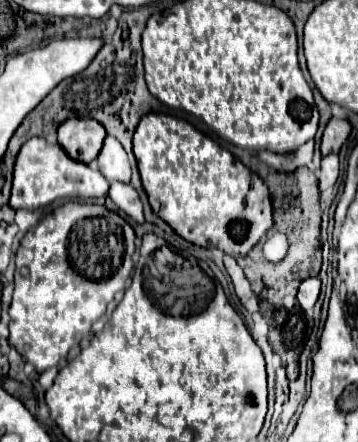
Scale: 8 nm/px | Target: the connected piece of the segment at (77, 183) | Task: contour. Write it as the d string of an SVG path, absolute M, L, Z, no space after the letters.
M33 137L21 147L17 155L15 173L13 173L13 193L9 205L13 209L35 211L61 197L93 199L93 197L105 197L107 191L109 183L95 167L69 159L61 145L49 145L43 137Z

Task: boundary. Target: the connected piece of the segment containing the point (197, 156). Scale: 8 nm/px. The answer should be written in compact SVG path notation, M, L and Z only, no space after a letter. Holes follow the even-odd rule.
M165 113L143 115L133 135L133 153L155 215L165 219L187 241L201 247L217 247L237 257L247 255L271 229L273 207L267 185L231 151L185 119ZM229 223L245 223L245 239L233 239Z

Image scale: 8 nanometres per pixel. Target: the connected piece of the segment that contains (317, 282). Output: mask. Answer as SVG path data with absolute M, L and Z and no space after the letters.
M309 277L309 279L305 279L301 283L297 301L307 313L311 313L315 303L317 303L317 299L319 299L319 293L321 293L321 279L319 277Z

